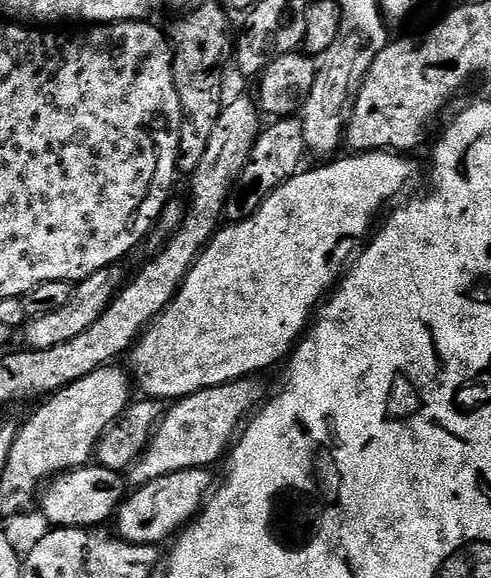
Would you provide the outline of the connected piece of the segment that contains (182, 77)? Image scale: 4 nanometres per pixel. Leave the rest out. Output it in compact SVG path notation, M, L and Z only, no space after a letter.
M204 4L200 9L197 7L181 15L184 17L173 26L172 32L170 28L170 43L174 53L174 86L182 113L176 167L184 174L191 174L198 166L198 162L202 162L202 157L206 155L206 146L210 142L210 137L214 135L214 126L218 126L220 112L226 103L224 71L227 70L228 64L230 68L234 36L232 40L232 24L227 16L229 13L225 5L220 4Z

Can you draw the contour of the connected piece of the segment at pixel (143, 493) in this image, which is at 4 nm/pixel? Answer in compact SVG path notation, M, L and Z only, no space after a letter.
M206 468L178 470L162 478L154 478L148 484L139 485L136 493L129 495L120 505L114 517L114 525L119 539L128 540L131 544L163 545L163 540L171 541L185 526L197 519L210 493L213 491L213 473Z

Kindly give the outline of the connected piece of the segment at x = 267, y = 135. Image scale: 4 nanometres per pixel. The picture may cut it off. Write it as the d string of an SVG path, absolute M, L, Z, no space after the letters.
M280 118L265 127L256 139L252 156L246 170L242 170L240 179L234 185L234 191L228 198L224 215L229 221L251 220L252 216L290 178L294 178L305 167L304 156L308 152L308 143L304 137L304 126L296 118Z

